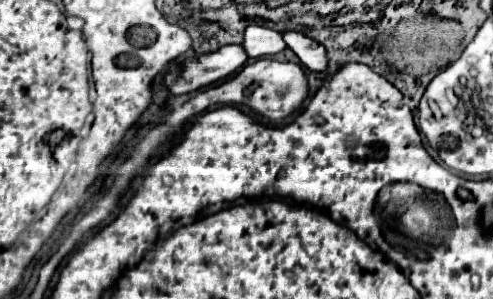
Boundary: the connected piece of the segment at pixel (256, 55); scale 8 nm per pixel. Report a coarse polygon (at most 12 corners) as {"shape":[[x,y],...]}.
{"shape":[[246,27],[244,51],[252,59],[286,49],[268,27]]}

